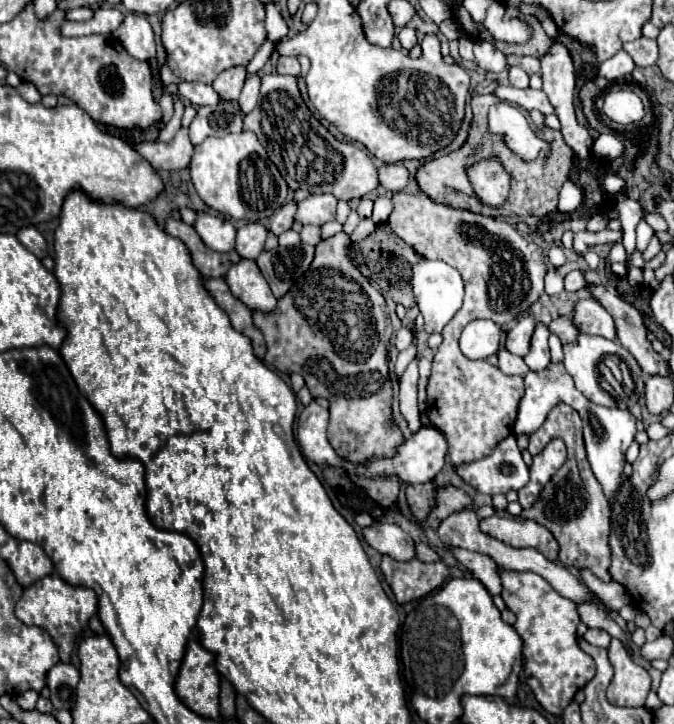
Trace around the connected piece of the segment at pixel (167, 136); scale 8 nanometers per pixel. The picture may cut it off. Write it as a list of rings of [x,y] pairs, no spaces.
[[[168,85],[168,91],[170,91],[172,97],[174,97],[174,115],[172,115],[172,119],[160,129],[156,141],[170,141],[170,139],[176,135],[176,131],[180,129],[180,119],[182,119],[182,113],[184,113],[184,105],[182,105],[180,99],[176,97],[176,87],[174,87],[174,85]]]

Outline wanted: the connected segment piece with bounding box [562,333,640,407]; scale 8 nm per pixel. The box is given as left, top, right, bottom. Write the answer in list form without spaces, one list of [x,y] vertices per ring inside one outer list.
[[[580,333],[574,343],[570,345],[564,343],[562,351],[564,351],[564,367],[572,375],[576,389],[582,391],[594,403],[604,407],[618,407],[618,399],[614,399],[610,393],[606,393],[600,387],[600,379],[598,379],[600,359],[608,353],[614,353],[620,355],[620,359],[624,359],[626,365],[640,369],[636,359],[618,341],[610,341],[600,335]]]

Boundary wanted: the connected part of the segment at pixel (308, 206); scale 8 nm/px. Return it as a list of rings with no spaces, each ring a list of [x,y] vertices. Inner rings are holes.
[[[308,195],[298,203],[296,221],[302,225],[324,225],[336,217],[336,197],[334,195]]]

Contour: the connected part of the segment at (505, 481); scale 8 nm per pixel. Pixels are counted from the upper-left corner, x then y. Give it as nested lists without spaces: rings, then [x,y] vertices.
[[[514,435],[498,443],[492,455],[456,467],[456,473],[486,495],[508,493],[510,489],[518,491],[528,483],[528,467],[518,451]]]

